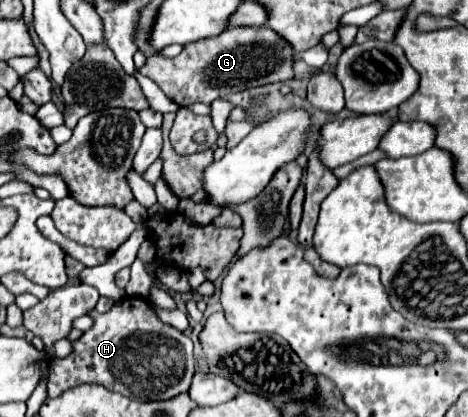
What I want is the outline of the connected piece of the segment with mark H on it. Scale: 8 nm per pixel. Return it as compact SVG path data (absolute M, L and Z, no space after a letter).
M122 298L116 302L106 314L98 314L90 310L92 328L86 330L76 342L72 342L72 352L66 358L56 358L56 370L48 378L48 398L60 396L64 390L80 386L80 384L100 384L112 392L122 396L132 396L132 400L168 400L176 394L182 394L190 388L194 376L194 356L192 356L192 340L184 336L180 330L166 326L158 320L148 300L142 298Z

